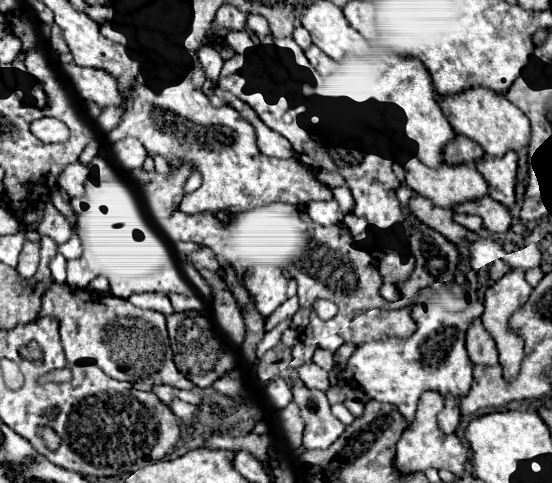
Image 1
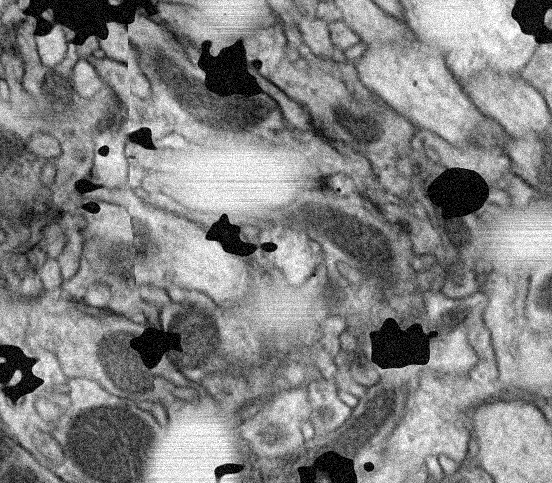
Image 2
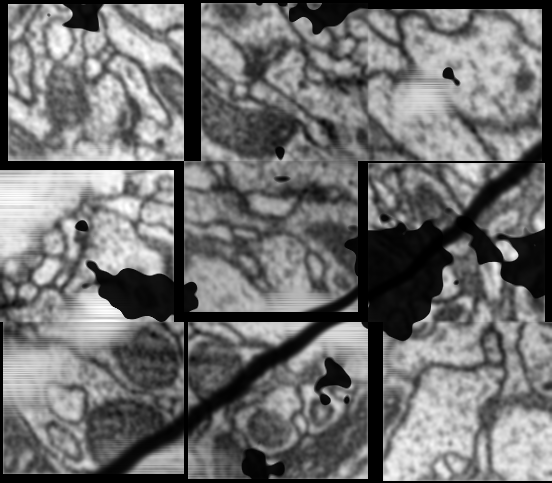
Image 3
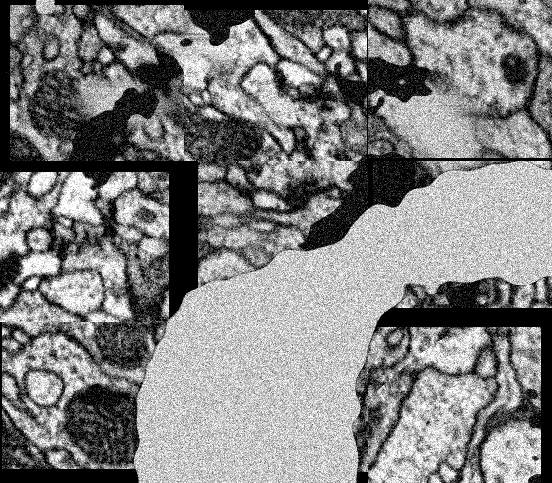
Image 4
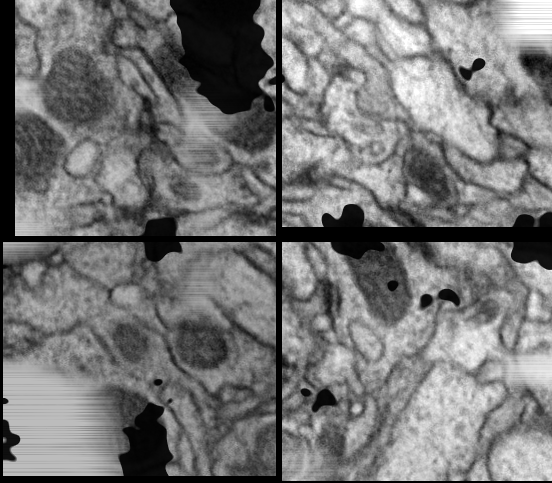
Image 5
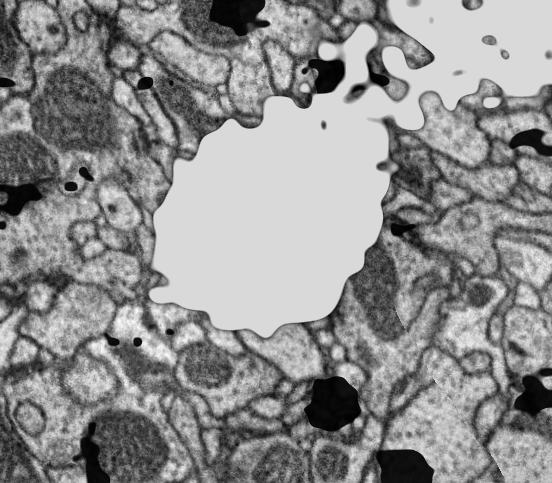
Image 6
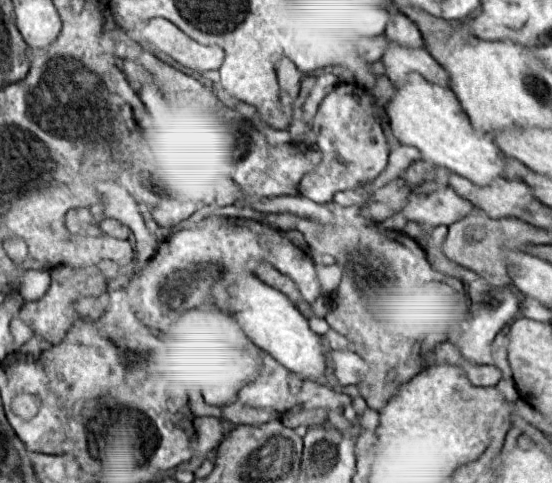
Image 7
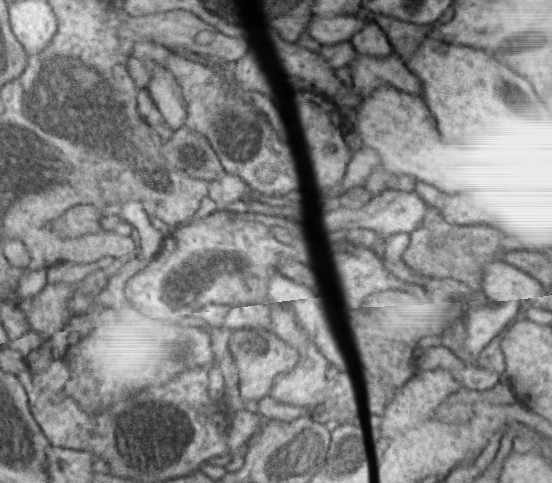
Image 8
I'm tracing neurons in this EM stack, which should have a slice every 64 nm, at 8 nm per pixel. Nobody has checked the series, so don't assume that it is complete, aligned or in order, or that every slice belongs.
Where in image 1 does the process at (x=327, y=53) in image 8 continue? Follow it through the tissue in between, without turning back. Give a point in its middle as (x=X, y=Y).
(x=325, y=67)

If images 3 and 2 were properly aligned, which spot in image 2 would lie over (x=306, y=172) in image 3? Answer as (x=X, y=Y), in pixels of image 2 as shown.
(x=309, y=162)

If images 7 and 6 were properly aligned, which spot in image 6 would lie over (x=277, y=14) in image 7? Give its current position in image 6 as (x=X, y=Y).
(x=270, y=1)

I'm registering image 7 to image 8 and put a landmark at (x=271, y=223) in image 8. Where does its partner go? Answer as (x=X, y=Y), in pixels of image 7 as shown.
(x=257, y=229)

